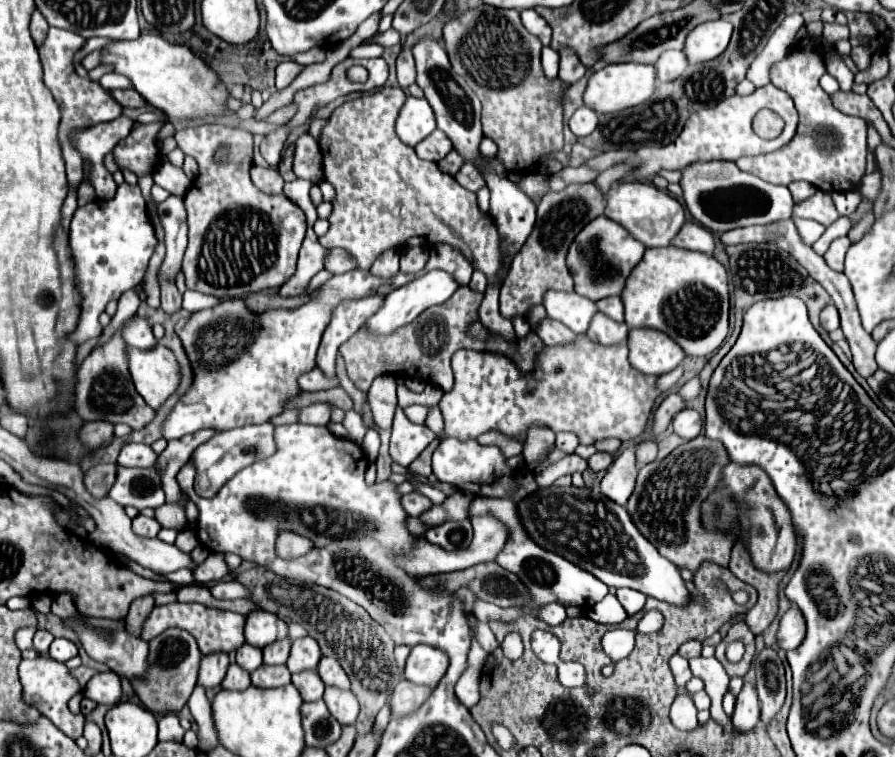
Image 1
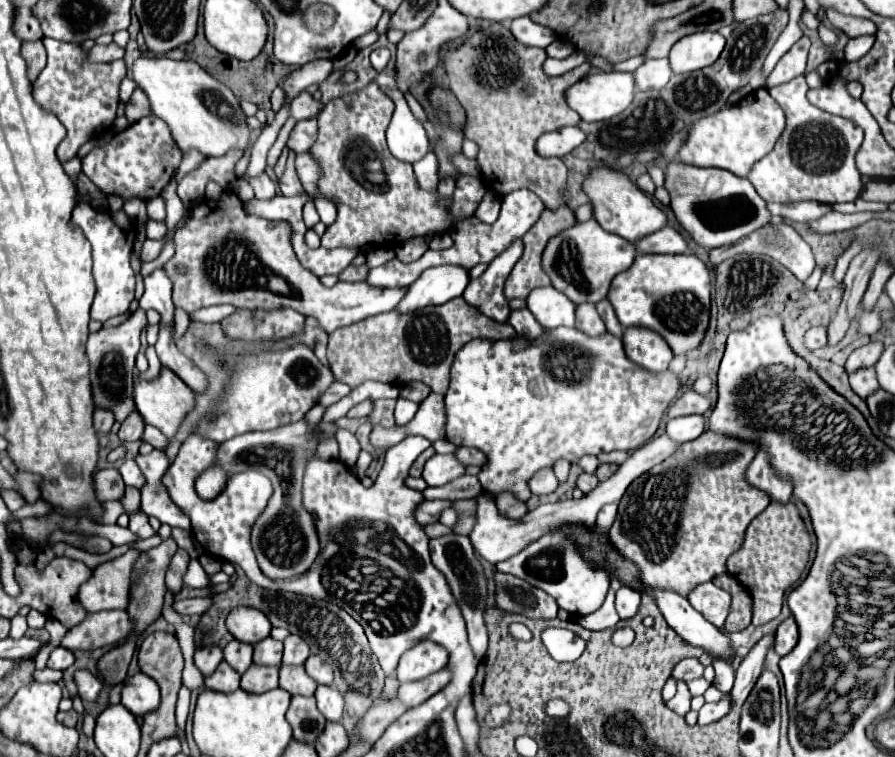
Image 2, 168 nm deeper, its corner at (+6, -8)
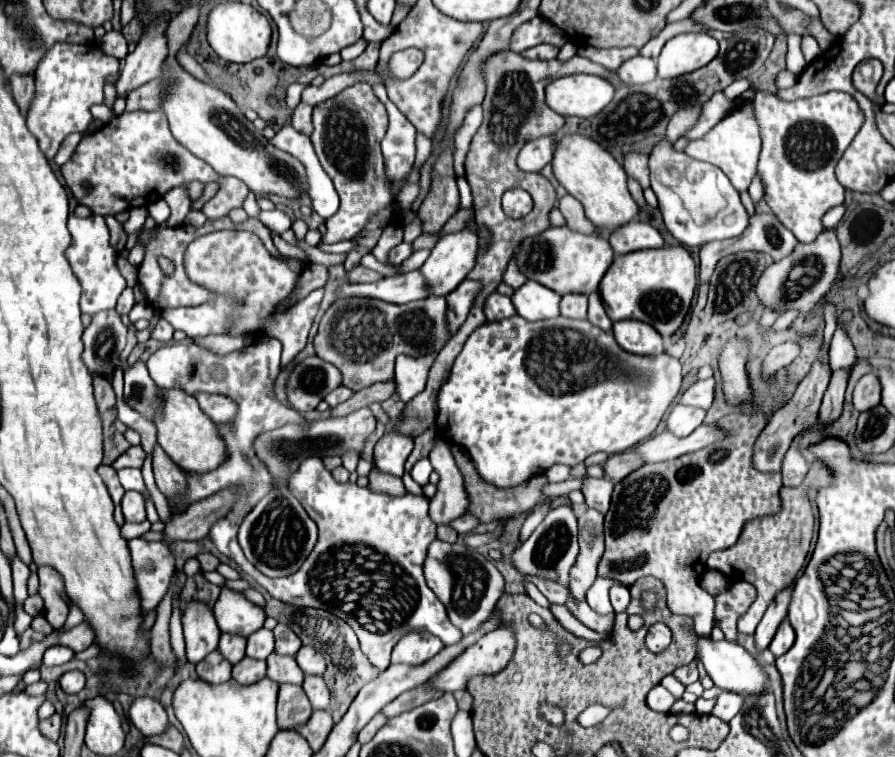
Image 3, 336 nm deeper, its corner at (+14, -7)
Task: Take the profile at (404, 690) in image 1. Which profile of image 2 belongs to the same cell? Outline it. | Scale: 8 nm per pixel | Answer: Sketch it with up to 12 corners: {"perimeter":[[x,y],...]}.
{"perimeter":[[448,669],[414,683],[402,683],[398,699],[416,707],[450,679]]}

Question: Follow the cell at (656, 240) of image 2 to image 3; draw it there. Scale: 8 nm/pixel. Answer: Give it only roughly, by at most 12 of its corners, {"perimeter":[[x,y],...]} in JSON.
{"perimeter":[[640,220],[622,224],[608,242],[616,254],[664,246],[660,232]]}

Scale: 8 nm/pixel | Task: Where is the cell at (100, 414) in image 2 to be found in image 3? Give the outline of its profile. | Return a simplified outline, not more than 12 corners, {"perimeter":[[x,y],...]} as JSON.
{"perimeter":[[94,378],[94,398],[104,412],[116,404],[110,380]]}

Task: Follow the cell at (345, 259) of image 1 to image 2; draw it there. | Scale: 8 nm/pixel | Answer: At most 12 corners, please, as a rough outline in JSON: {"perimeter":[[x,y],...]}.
{"perimeter":[[348,265],[340,281],[364,281],[368,275],[366,265]]}

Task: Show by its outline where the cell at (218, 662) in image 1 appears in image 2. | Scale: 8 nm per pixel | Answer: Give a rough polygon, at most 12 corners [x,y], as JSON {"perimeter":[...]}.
{"perimeter":[[204,645],[194,653],[194,665],[204,677],[222,661],[218,645]]}

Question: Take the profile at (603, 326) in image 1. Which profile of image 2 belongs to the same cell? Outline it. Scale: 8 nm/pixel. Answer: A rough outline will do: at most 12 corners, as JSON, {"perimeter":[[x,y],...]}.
{"perimeter":[[590,303],[578,305],[576,327],[590,337],[606,333]]}

